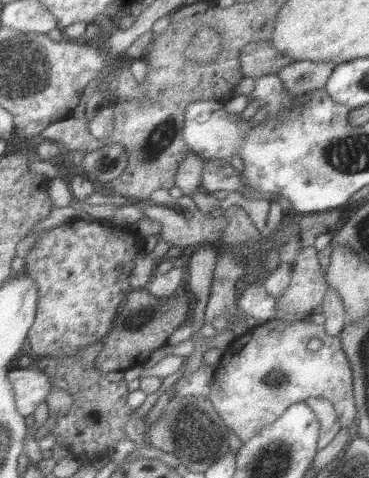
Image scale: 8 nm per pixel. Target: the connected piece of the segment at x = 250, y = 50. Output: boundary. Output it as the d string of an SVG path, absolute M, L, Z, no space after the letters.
M253 41L243 47L243 73L251 79L279 75L295 59L279 51L271 41Z

